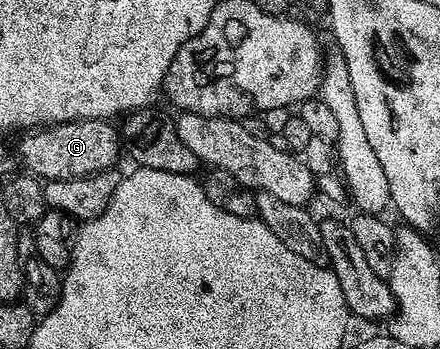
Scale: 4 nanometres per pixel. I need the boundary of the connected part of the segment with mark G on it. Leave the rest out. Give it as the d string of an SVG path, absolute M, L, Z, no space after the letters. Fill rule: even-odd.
M67 119L54 121L17 136L17 156L21 166L39 180L88 177L111 170L120 155L120 135L113 122L105 119Z

